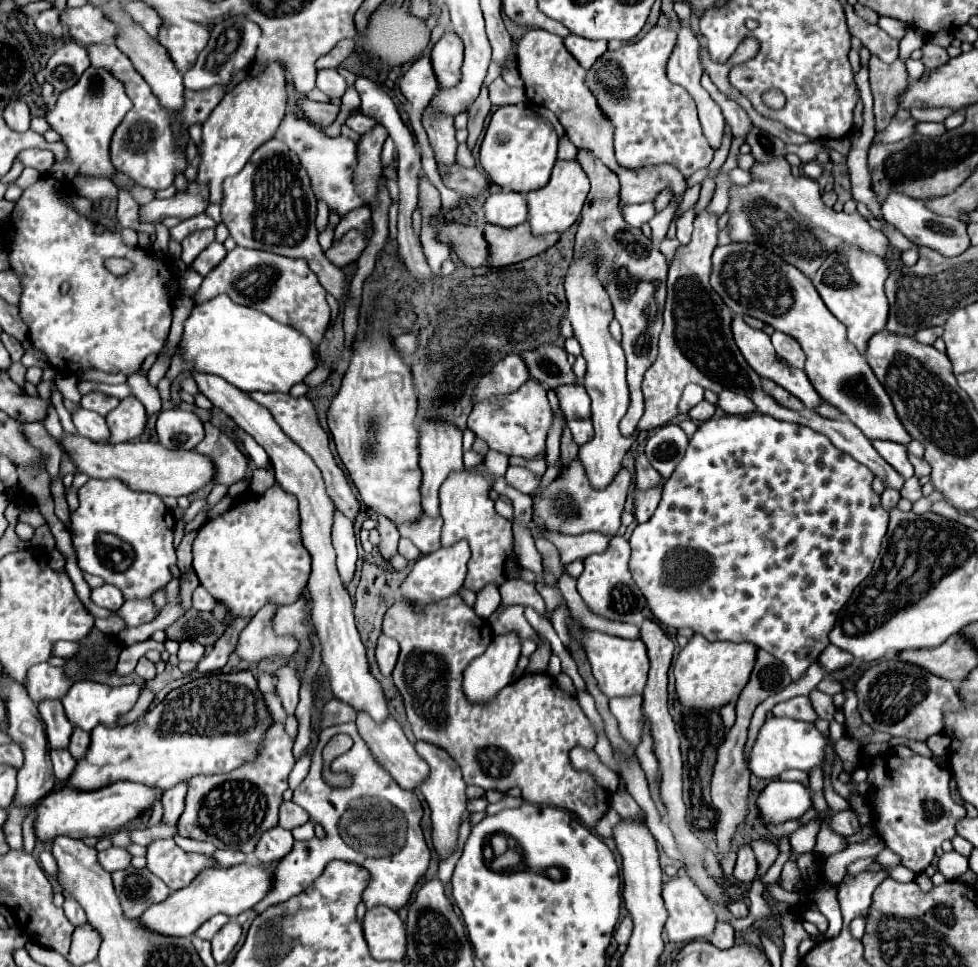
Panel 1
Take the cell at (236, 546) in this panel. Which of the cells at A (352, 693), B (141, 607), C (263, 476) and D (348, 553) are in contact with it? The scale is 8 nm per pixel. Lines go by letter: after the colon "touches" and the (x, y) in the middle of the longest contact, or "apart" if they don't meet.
A: touches (299, 529)
B: apart
C: touches (262, 493)
D: apart

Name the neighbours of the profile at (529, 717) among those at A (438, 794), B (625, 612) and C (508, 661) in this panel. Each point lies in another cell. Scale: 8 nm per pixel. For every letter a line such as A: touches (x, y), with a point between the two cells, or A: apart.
A: touches (448, 755)
B: apart
C: touches (479, 703)

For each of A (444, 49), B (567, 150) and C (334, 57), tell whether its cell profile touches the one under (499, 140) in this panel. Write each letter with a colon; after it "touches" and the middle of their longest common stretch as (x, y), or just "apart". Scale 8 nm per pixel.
A: apart
B: touches (557, 148)
C: apart

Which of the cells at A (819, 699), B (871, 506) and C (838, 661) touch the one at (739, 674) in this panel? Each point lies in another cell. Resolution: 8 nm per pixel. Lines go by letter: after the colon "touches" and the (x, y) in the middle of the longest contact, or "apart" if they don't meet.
A: apart
B: touches (726, 640)
C: apart

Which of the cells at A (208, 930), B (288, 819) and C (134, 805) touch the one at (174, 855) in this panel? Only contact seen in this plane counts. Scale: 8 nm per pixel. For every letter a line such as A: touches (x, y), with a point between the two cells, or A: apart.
A: apart
B: apart
C: apart

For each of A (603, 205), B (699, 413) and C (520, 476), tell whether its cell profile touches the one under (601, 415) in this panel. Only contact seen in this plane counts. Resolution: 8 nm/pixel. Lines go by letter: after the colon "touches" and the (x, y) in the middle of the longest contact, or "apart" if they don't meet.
A: touches (596, 272)
B: apart
C: apart

